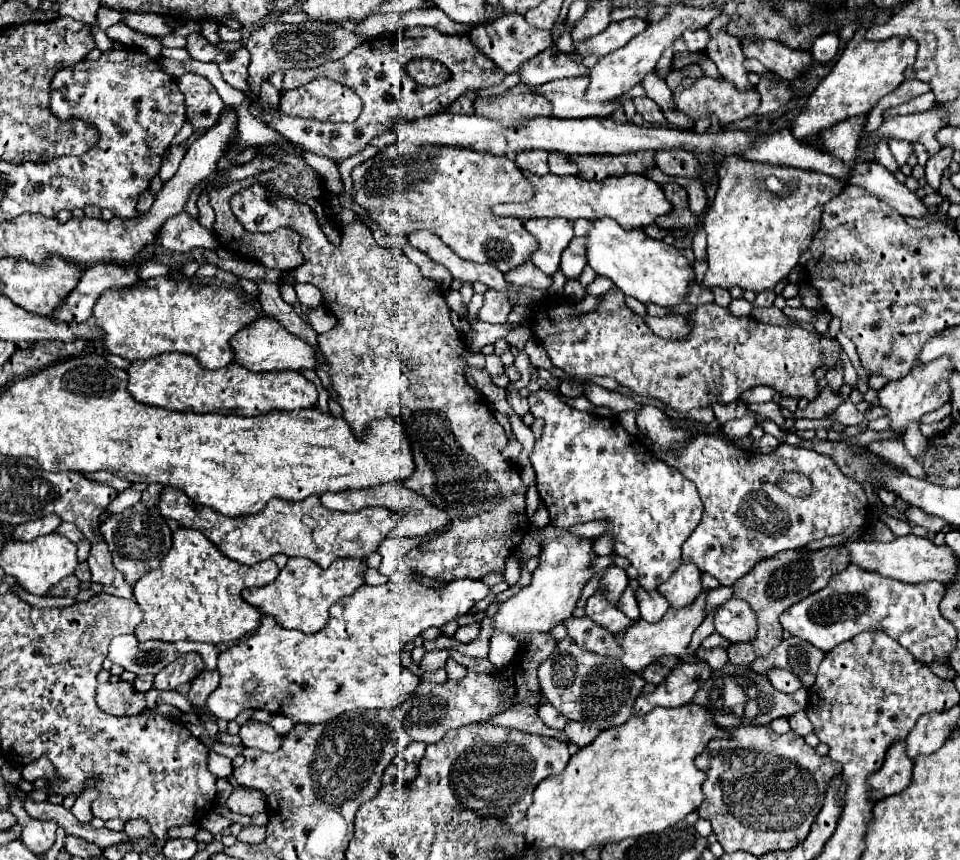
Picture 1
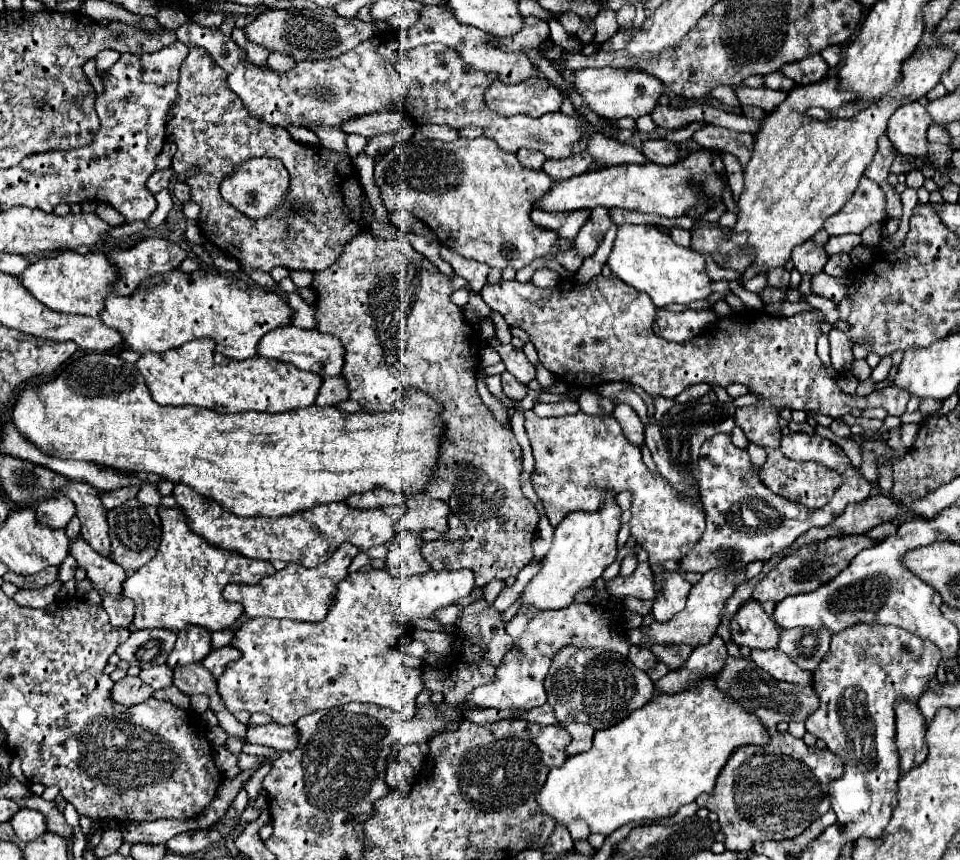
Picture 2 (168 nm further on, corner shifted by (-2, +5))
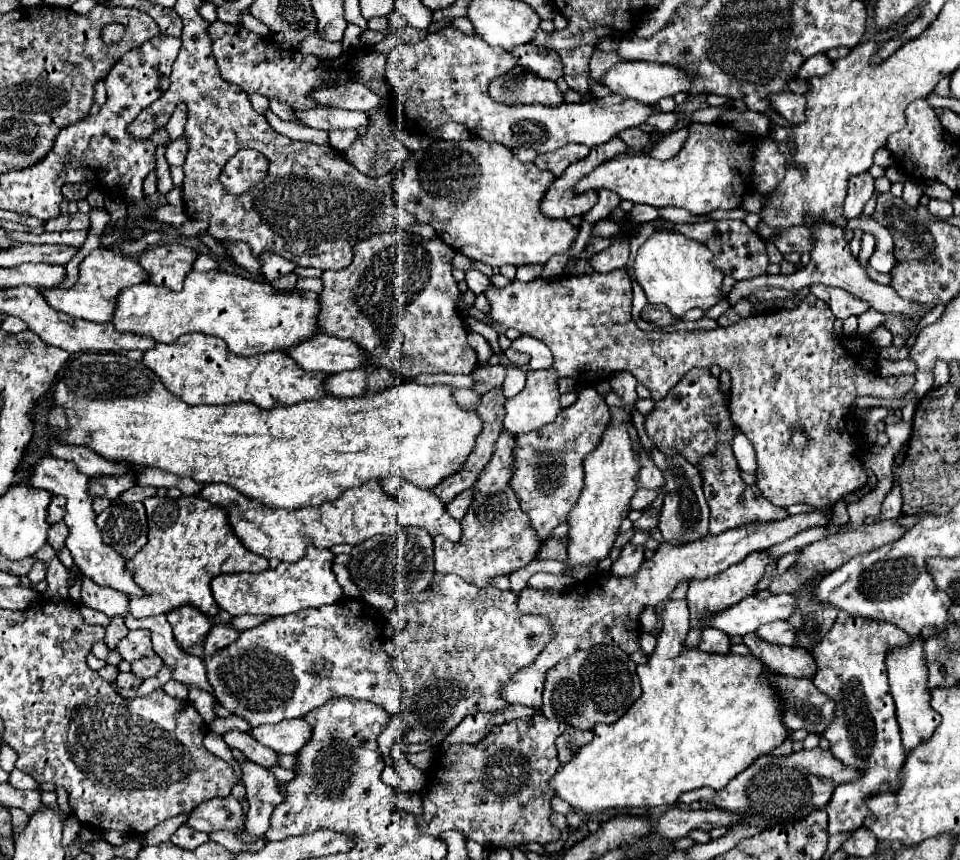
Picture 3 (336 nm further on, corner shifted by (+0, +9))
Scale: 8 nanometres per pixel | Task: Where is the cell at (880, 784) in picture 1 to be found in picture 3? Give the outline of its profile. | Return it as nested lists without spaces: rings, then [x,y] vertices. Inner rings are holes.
[[[917,635],[917,637],[913,637],[911,645],[891,649],[887,653],[885,665],[889,671],[891,695],[893,695],[895,707],[897,707],[897,721],[899,721],[899,729],[901,729],[903,747],[909,751],[909,749],[917,747],[921,741],[925,741],[935,731],[935,727],[941,723],[941,715],[929,705],[931,691],[929,691],[929,683],[927,683],[929,673],[925,669],[923,639]]]

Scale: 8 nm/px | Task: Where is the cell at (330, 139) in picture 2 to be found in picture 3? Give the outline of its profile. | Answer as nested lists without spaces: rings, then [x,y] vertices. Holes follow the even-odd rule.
[[[269,99],[269,107],[271,107],[271,111],[277,115],[277,117],[281,117],[283,121],[291,121],[291,115],[289,115],[289,105],[285,105],[285,103],[281,103],[281,101],[277,101],[277,99]]]

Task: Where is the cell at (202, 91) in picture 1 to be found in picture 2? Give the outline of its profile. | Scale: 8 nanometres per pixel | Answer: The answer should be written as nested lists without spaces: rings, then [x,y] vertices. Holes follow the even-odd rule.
[[[189,49],[181,65],[179,101],[167,117],[169,139],[177,145],[175,171],[183,173],[189,165],[199,165],[199,175],[187,179],[191,185],[191,199],[201,205],[199,227],[215,247],[225,255],[239,261],[243,269],[271,271],[281,265],[285,269],[321,271],[333,265],[351,237],[365,229],[361,215],[361,201],[357,193],[345,193],[343,187],[361,187],[357,173],[347,157],[325,151],[321,147],[303,145],[291,139],[283,127],[273,127],[255,121],[231,93],[223,69],[219,69],[205,49]],[[253,157],[281,159],[289,171],[289,203],[283,205],[273,217],[251,221],[235,211],[219,193],[221,181],[235,171],[239,163]]]

